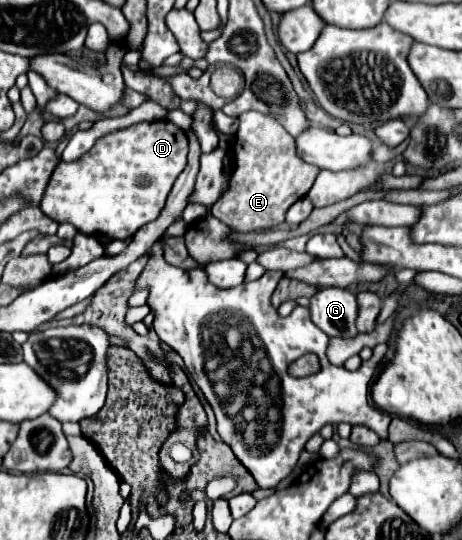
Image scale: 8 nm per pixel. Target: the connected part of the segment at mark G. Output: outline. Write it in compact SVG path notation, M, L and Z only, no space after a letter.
M320 288L320 292L310 298L310 314L314 324L318 324L328 336L358 336L358 300L356 294L344 288Z

